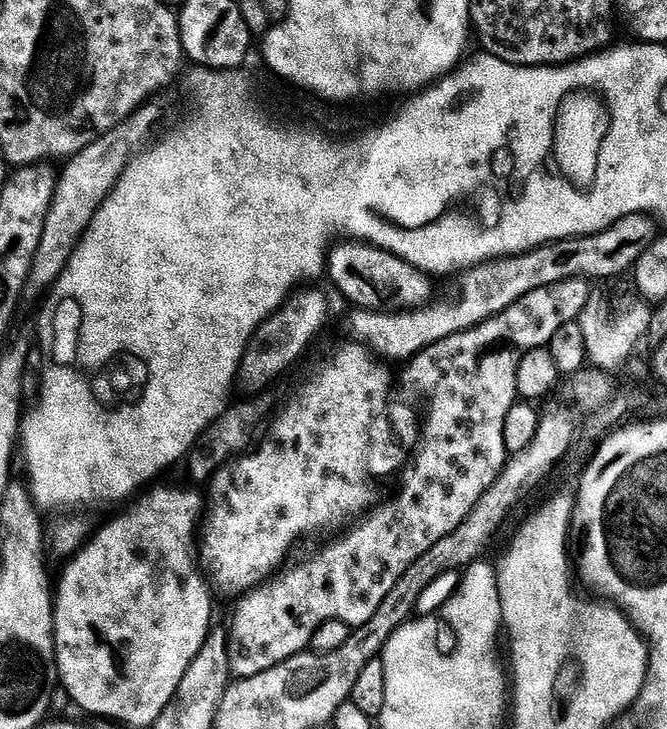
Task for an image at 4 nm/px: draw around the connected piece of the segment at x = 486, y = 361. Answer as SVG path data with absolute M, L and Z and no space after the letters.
M577 278L536 289L518 298L508 309L489 320L438 341L412 357L403 369L403 387L424 394L432 403L432 416L429 417L427 431L418 450L418 466L410 474L403 473L404 485L400 488L397 500L378 505L341 540L326 545L309 560L298 561L293 568L285 567L277 571L267 582L251 589L252 593L241 602L236 612L236 636L244 651L244 656L237 655L231 661L231 669L237 677L265 672L305 651L311 645L318 626L331 620L342 622L352 630L362 628L377 613L378 606L390 597L390 592L407 571L431 547L462 525L463 520L478 505L479 499L494 486L510 456L504 441L504 427L506 414L510 414L513 404L518 400L518 362L522 362L530 350L547 346L550 338L554 338L562 326L580 319L583 308L594 295L594 289L588 284L591 283L587 279Z

